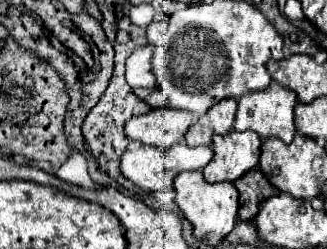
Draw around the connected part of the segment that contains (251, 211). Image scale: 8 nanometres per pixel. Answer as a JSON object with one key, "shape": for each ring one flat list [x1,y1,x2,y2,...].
{"shape":[[252,169,250,173,242,175,234,185,240,191,238,217,242,221,252,221,252,217,256,217,262,201,266,201,268,197,278,193,278,189,260,173,260,169]]}

